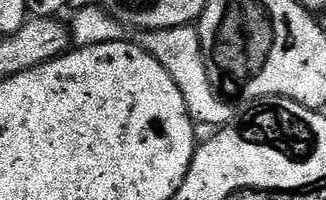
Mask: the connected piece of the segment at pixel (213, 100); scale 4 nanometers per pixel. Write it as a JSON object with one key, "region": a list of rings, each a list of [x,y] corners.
{"region":[[[197,25],[140,30],[137,31],[136,41],[140,48],[148,51],[172,76],[176,88],[180,88],[180,92],[184,96],[184,104],[190,113],[190,119],[199,127],[227,126],[234,119],[235,107],[230,107],[233,105],[218,93],[208,76],[208,68],[204,64],[204,52],[200,44]]]}

